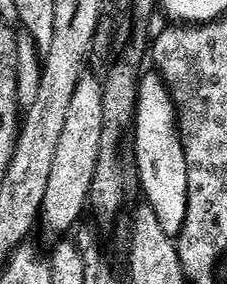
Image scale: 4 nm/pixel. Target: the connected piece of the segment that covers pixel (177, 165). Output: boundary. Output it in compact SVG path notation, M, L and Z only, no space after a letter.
M149 74L138 84L138 113L132 130L132 138L138 141L136 169L141 193L146 193L145 201L156 212L160 224L164 224L164 232L168 232L170 238L177 239L182 233L188 208L188 164L178 128L178 112L174 108L170 91L161 74Z

